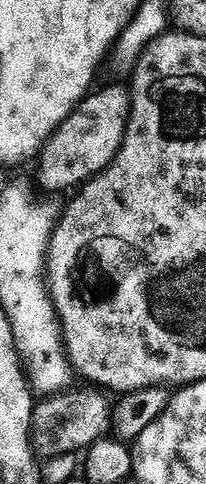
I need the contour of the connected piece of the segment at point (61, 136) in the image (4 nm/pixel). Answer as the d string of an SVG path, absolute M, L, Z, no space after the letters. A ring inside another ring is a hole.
M109 86L90 93L44 144L37 160L40 186L51 194L59 194L106 171L123 144L130 116L131 97L124 87Z

